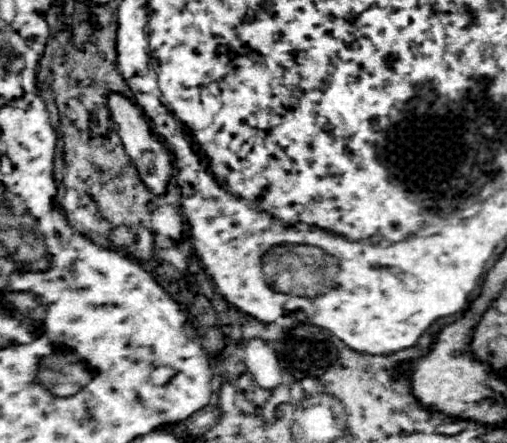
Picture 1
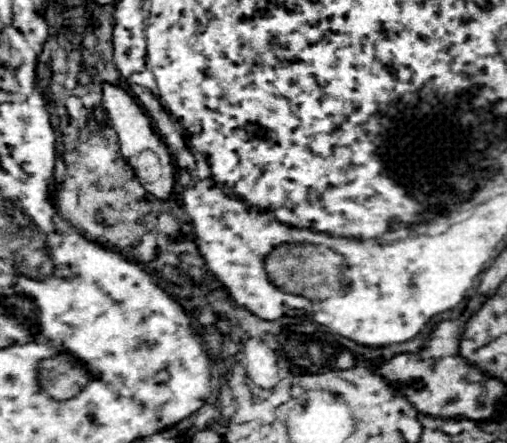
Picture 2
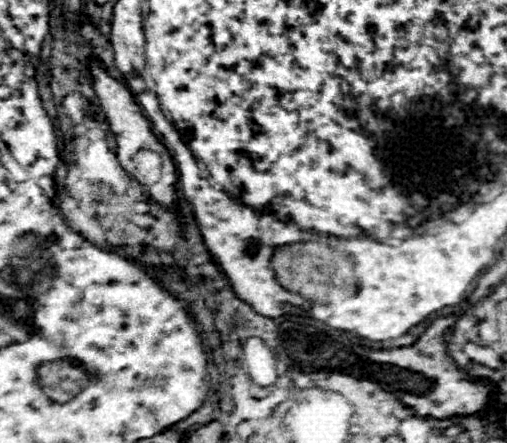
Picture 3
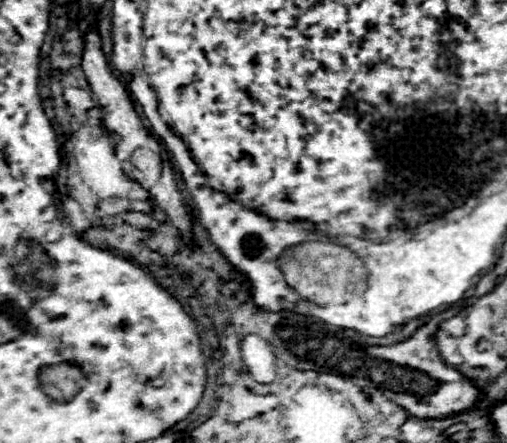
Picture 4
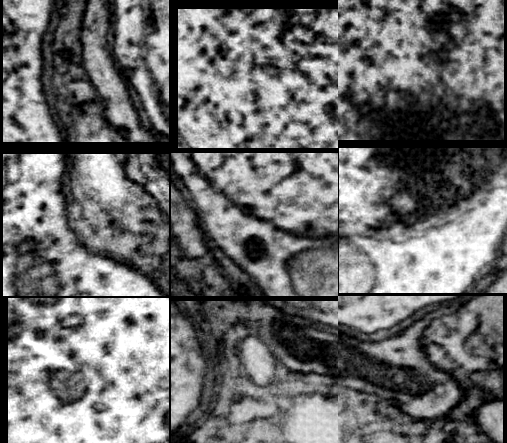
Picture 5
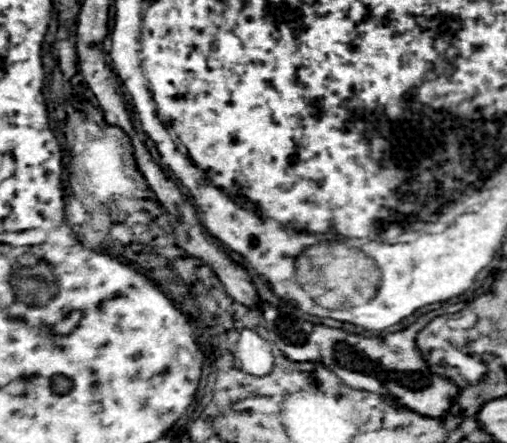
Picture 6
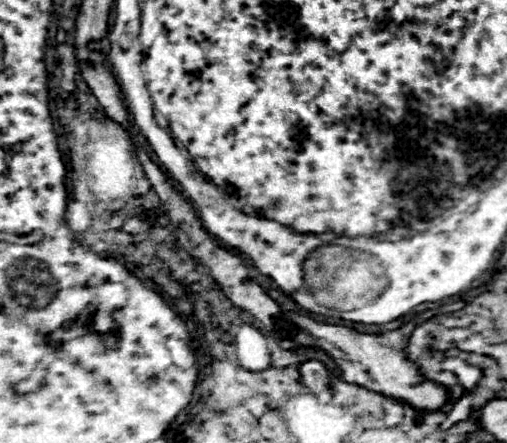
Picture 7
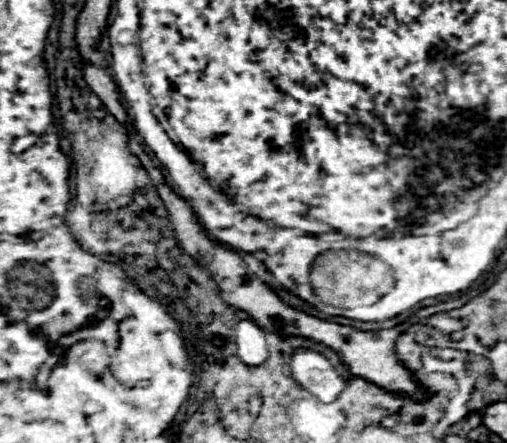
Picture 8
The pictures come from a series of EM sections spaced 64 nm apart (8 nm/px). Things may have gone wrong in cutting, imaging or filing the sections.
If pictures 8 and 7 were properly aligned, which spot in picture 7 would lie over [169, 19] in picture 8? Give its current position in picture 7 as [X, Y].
[169, 19]

